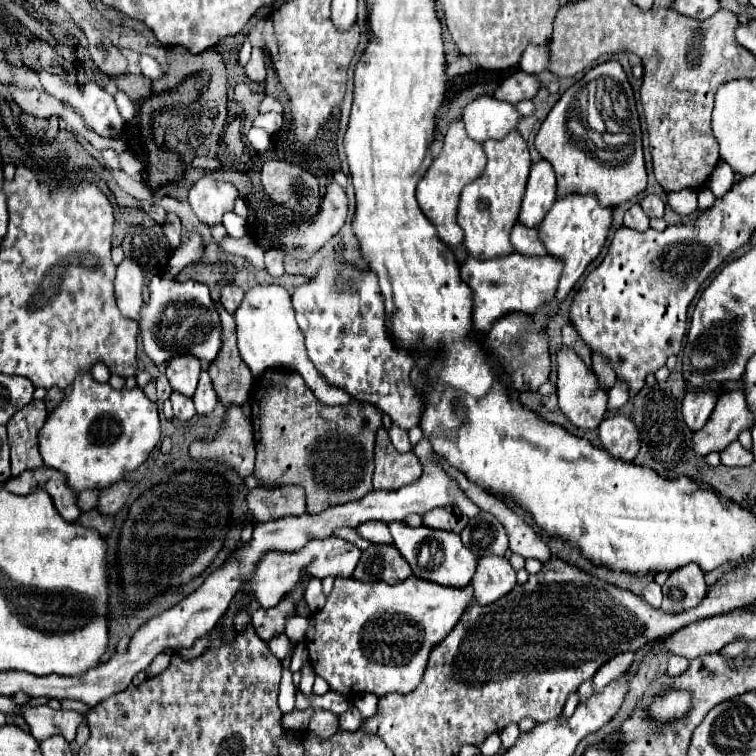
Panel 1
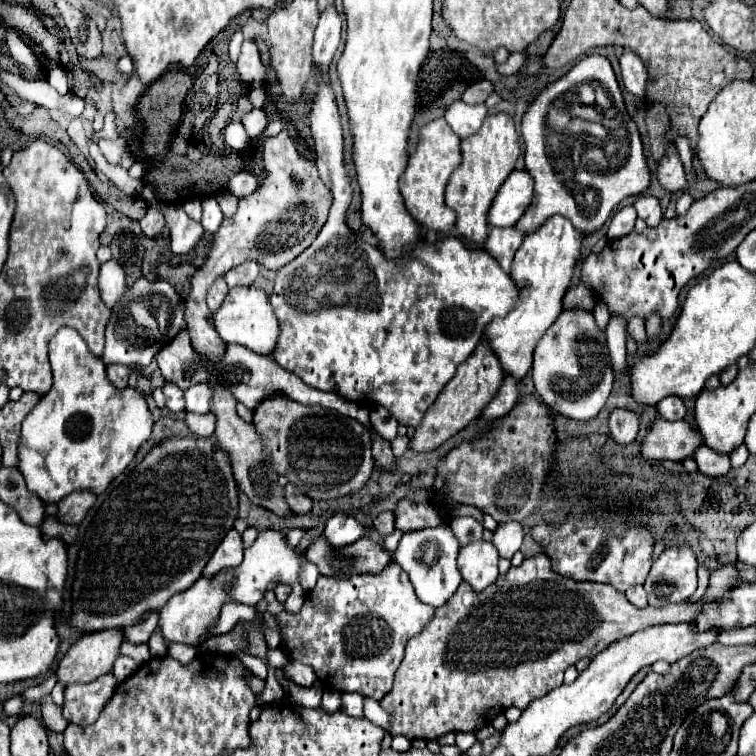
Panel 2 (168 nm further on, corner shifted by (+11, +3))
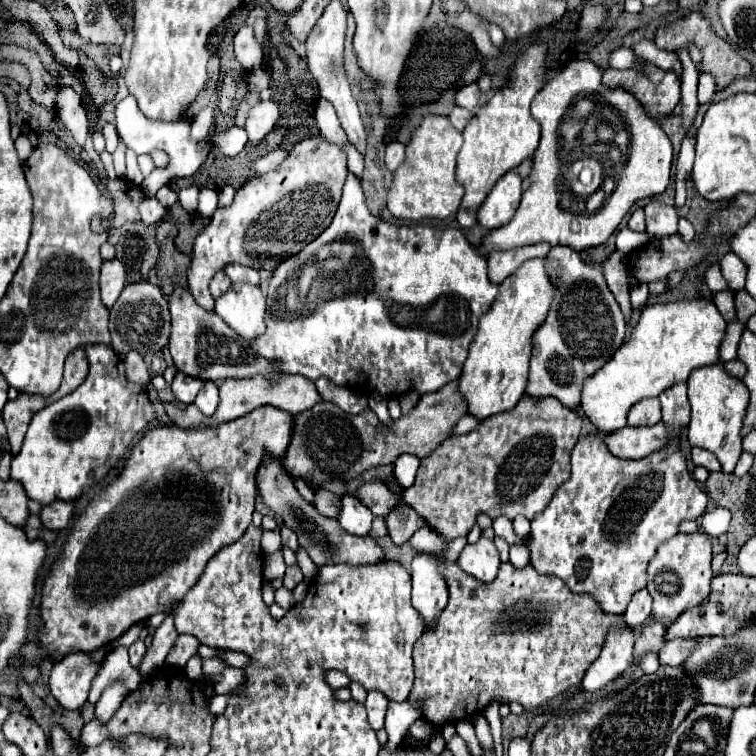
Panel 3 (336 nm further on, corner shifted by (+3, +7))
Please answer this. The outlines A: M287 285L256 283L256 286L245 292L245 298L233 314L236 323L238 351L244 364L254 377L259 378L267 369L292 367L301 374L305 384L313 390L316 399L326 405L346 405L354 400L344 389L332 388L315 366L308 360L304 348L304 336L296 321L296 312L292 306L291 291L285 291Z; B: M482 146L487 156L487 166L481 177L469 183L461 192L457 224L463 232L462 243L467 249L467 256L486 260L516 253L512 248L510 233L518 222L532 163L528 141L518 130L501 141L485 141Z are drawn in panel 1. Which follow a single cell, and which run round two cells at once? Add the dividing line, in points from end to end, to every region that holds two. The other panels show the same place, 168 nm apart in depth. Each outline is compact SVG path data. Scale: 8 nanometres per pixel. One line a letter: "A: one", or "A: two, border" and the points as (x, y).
A: one
B: one

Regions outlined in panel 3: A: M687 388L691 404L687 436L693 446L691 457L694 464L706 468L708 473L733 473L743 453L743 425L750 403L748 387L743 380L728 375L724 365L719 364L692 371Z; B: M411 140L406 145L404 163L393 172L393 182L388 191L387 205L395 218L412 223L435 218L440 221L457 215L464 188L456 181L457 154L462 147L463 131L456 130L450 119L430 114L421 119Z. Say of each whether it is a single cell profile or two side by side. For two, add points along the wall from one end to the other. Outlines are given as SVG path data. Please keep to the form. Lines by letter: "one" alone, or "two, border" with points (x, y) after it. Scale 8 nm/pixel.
A: two, border (693, 447), (698, 446), (707, 449), (719, 462), (722, 471)
B: one

